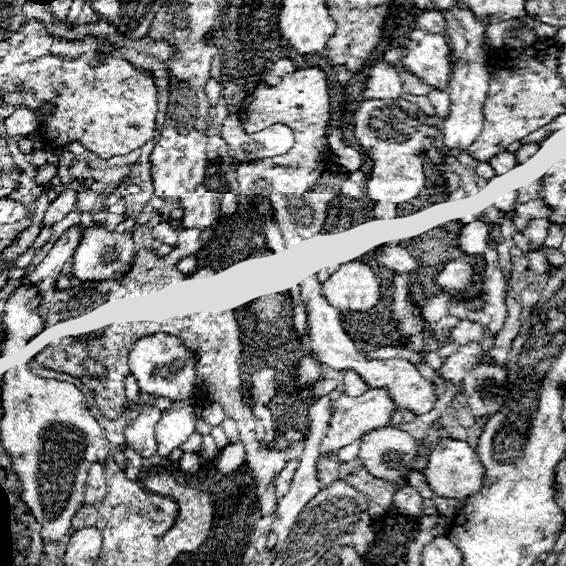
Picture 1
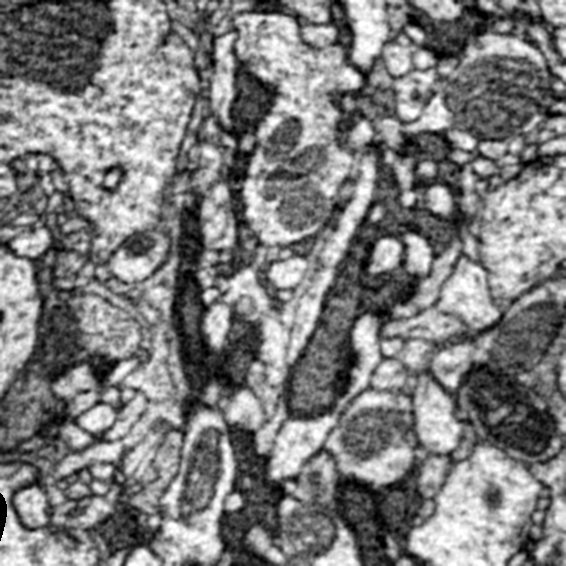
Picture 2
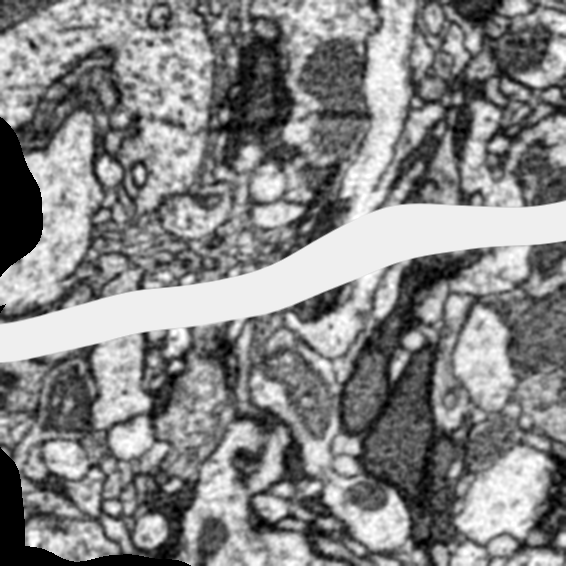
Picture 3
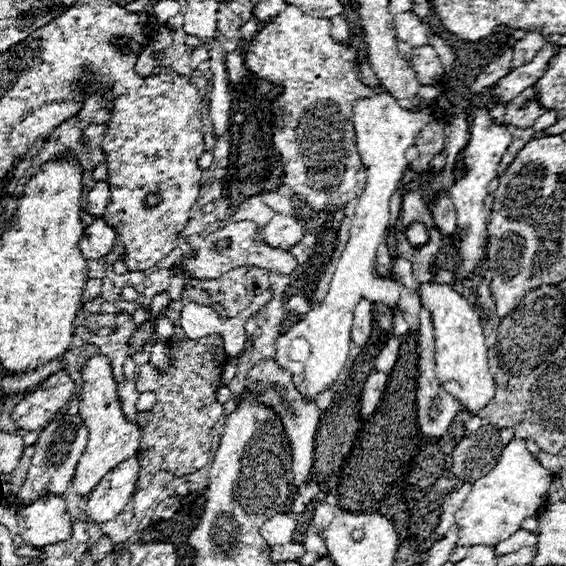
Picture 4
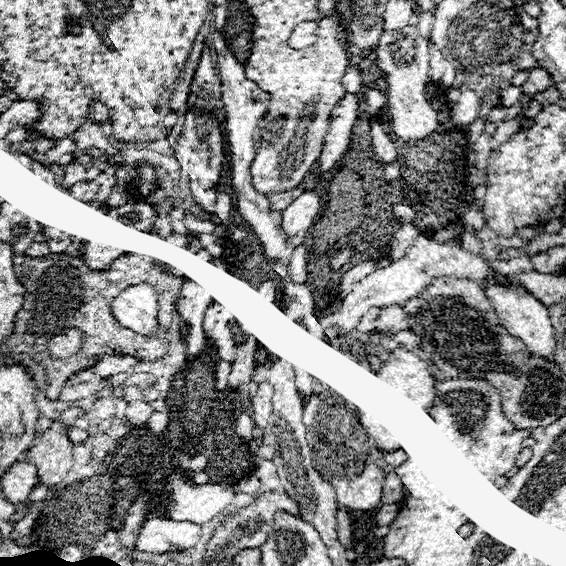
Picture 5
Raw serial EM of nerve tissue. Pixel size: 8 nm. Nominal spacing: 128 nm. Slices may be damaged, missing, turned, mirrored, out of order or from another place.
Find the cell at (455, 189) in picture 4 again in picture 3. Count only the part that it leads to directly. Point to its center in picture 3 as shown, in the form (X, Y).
(508, 264)

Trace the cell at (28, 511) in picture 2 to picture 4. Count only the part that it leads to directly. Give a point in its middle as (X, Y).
(45, 523)

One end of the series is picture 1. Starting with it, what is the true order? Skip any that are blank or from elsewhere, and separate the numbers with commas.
1, 5, 2, 3, 4

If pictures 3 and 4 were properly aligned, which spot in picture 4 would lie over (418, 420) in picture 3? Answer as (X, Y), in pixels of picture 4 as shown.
(401, 443)

